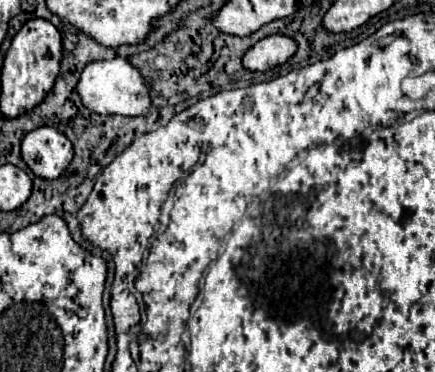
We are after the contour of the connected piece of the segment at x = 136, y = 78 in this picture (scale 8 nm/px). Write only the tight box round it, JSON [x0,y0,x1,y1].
[77,56,151,116]

